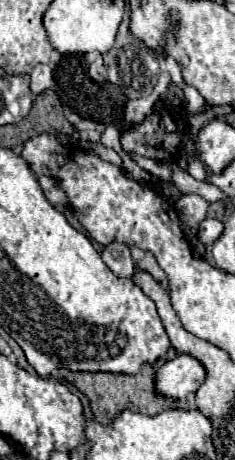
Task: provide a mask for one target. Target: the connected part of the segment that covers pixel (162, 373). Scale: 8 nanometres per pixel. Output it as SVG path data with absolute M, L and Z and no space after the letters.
M176 354L174 360L168 360L156 372L156 390L162 396L170 398L184 398L190 392L196 392L204 382L204 366L200 360L188 354Z

